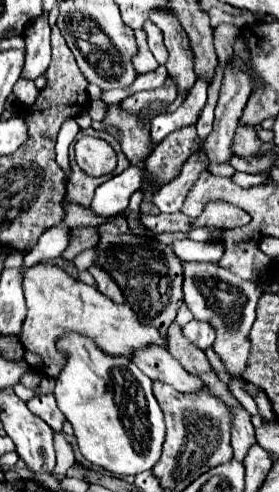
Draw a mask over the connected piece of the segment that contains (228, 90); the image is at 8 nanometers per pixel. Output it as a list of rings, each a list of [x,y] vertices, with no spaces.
[[[229,63],[223,71],[223,83],[219,91],[219,101],[215,107],[215,125],[205,141],[205,151],[211,163],[223,165],[233,157],[233,135],[241,117],[241,109],[249,97],[249,77],[241,71],[233,71]]]

